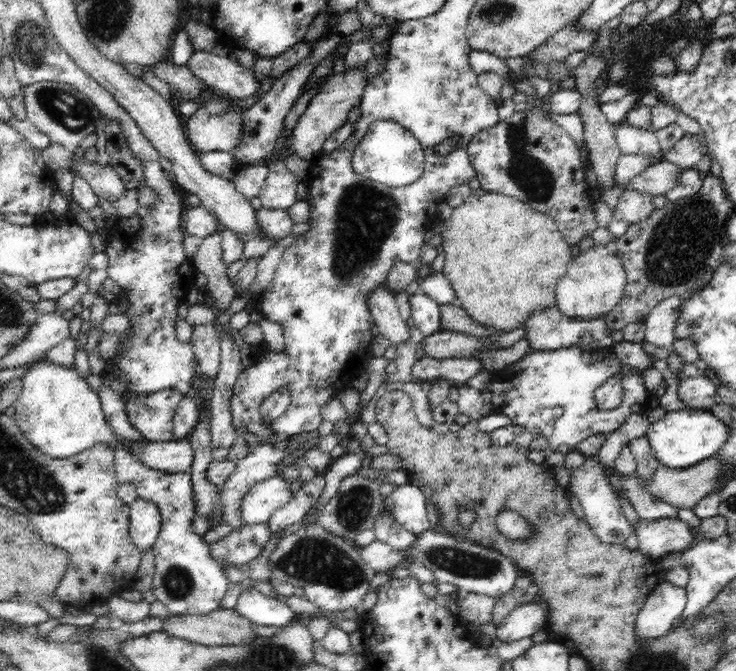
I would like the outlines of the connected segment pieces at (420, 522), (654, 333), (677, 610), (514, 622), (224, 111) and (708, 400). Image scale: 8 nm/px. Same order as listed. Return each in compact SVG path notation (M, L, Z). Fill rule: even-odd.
M414 482L397 486L382 501L381 510L389 512L406 531L420 535L430 530L426 515L427 497L422 488Z
M671 296L652 308L643 321L646 325L646 342L673 350L673 344L677 340L675 329L682 302L684 302L684 299L681 297Z
M665 580L652 590L635 620L639 642L664 636L687 604L686 588L678 588Z
M532 601L518 606L497 625L496 638L502 642L514 642L531 637L547 625L547 611Z
M212 100L184 119L188 142L199 153L231 152L241 141L242 113L230 106L229 101Z
M704 376L685 377L678 384L678 396L692 409L710 409L713 406L716 395L716 385Z

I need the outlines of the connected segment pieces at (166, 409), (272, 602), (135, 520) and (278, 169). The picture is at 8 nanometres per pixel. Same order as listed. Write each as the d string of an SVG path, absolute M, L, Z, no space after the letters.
M173 388L160 390L148 396L125 392L128 421L152 442L174 440L173 418L184 394Z
M244 589L238 598L235 611L260 626L286 626L295 620L296 614L284 602L255 589Z
M139 496L130 507L130 539L134 541L136 549L144 553L156 543L162 530L160 510L155 504L146 502Z
M281 159L273 160L267 167L268 177L259 194L261 206L270 210L288 210L298 201L296 193L299 182Z

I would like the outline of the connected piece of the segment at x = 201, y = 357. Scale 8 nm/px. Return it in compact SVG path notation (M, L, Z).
M214 325L195 326L189 343L199 363L200 372L215 379L220 370L221 344L220 334Z

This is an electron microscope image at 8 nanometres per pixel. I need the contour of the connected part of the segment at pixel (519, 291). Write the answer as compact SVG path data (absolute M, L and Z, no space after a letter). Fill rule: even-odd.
M478 189L473 190L464 204L454 207L451 217L444 221L446 230L440 235L445 262L441 273L451 282L459 306L473 320L503 334L521 328L530 314L556 305L558 281L566 274L573 256L570 245L547 214L516 198Z

